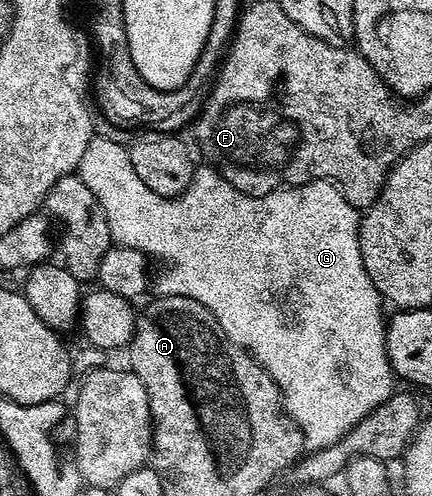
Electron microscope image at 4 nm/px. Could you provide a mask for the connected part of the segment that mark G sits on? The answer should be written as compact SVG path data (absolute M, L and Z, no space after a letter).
M97 134L86 145L86 153L82 153L82 161L78 168L80 179L94 193L102 213L106 213L106 221L110 225L113 244L117 247L129 247L138 249L149 260L161 263L164 268L160 276L155 276L154 291L157 296L177 295L178 297L190 297L198 301L198 305L206 305L210 313L218 321L218 325L224 330L224 335L234 345L238 345L243 351L249 351L268 371L268 376L276 383L280 391L282 410L296 427L304 435L305 448L313 451L322 451L324 448L334 445L343 435L353 431L359 423L372 411L378 409L394 393L394 376L392 366L388 360L388 350L384 344L384 332L386 330L385 304L380 298L374 281L370 281L370 273L366 273L366 265L362 261L360 252L360 220L361 212L340 191L335 183L307 183L301 187L280 188L272 194L263 197L243 195L238 189L231 187L220 172L211 165L197 166L192 176L192 184L186 188L183 194L174 199L167 199L142 185L138 181L138 173L134 173L134 165L130 165L128 147L123 143L110 141L106 136Z

